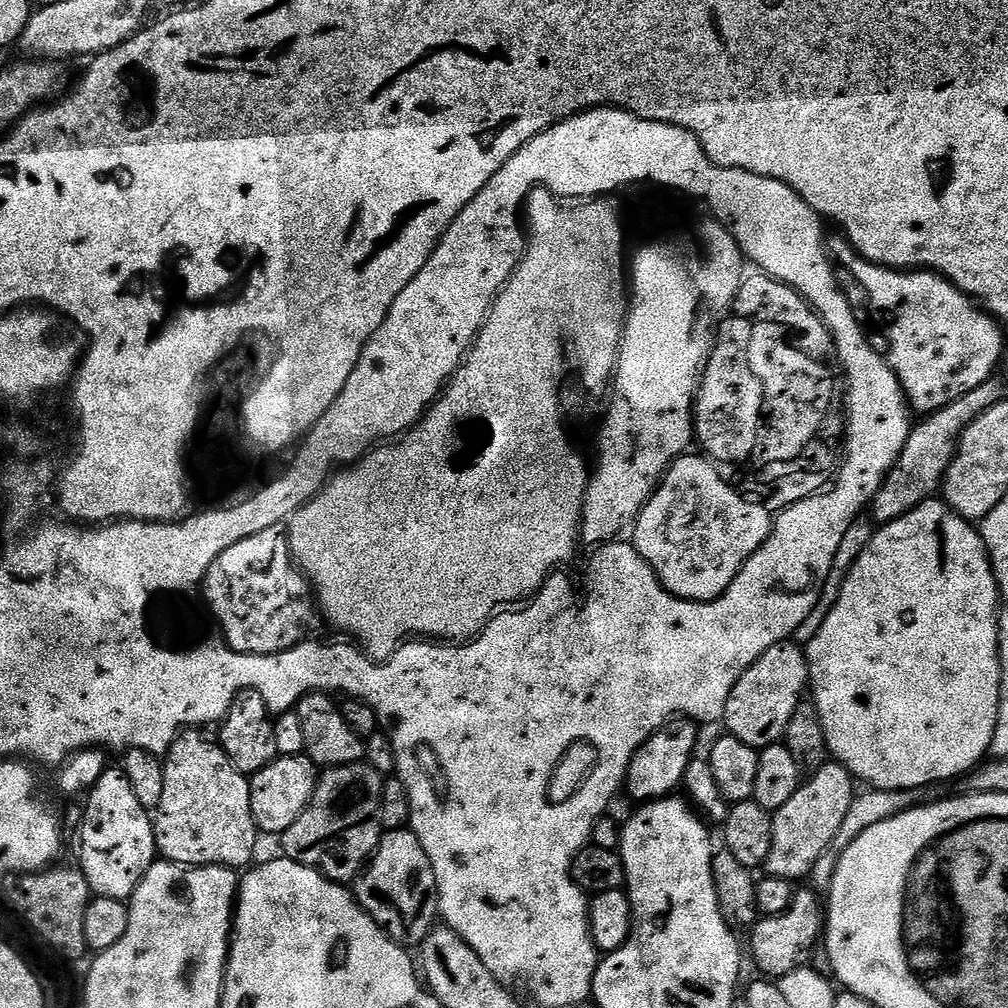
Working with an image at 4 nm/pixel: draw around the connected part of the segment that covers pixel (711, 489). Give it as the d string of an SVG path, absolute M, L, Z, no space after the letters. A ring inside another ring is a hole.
M708 476L708 484L700 484L700 494L702 494L702 500L710 500L710 502L702 502L698 506L700 518L698 518L698 524L692 528L692 532L694 532L692 540L690 540L692 544L666 544L662 540L662 536L664 536L662 506L668 500L668 496L664 496L664 494L660 494L660 498L656 498L652 505L649 505L648 511L644 513L644 518L641 521L640 532L630 538L639 550L641 557L648 561L654 570L658 570L658 578L666 582L665 590L674 594L679 600L691 600L693 602L707 602L714 595L720 594L721 589L725 589L725 585L729 585L734 574L738 574L738 568L742 566L748 552L752 552L759 543L768 539L768 526L764 526L764 518L740 518L742 516L740 514L740 502L730 502L728 490L718 486L716 482L712 482L710 476Z

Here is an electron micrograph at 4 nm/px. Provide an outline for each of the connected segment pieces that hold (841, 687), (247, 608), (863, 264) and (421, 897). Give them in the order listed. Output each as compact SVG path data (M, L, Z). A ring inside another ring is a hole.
M933 498L924 504L920 504L914 510L910 510L902 518L898 518L889 524L881 524L872 532L872 540L862 550L862 554L854 562L854 566L848 571L848 577L840 588L840 593L836 599L835 606L830 610L826 622L814 634L814 638L806 646L806 655L808 657L808 678L810 681L810 696L816 705L816 712L820 715L822 730L826 734L828 751L839 763L843 764L857 781L865 780L865 785L872 788L881 788L882 790L902 790L903 788L928 788L932 784L940 784L943 780L956 780L968 775L973 768L977 767L989 755L994 730L998 722L998 710L1000 709L1000 591L996 585L996 576L992 573L992 563L988 557L988 551L984 545L984 539L980 537L979 531L969 521L962 519L959 514L952 511L943 499Z
M272 525L212 560L201 582L203 601L232 651L253 656L287 652L303 641L310 619L310 585L297 568L287 542L287 525Z
M847 239L831 241L830 252L847 275L861 284L868 295L868 303L878 313L878 318L886 318L882 325L883 335L888 342L887 362L895 372L913 413L931 414L947 407L970 390L982 386L993 379L1000 355L1004 352L1005 329L989 316L972 297L960 288L947 283L943 276L931 270L900 270L885 268L864 259Z
M385 831L376 851L370 857L370 863L362 876L363 880L363 907L393 940L404 942L411 934L412 927L419 922L428 899L433 899L436 891L436 875L432 863L415 831Z

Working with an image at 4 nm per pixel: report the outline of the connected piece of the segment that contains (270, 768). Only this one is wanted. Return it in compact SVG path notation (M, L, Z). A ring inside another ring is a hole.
M280 756L267 764L249 783L250 810L261 833L276 832L283 834L298 819L304 809L312 803L312 794L317 791L316 775L318 769L307 756Z

